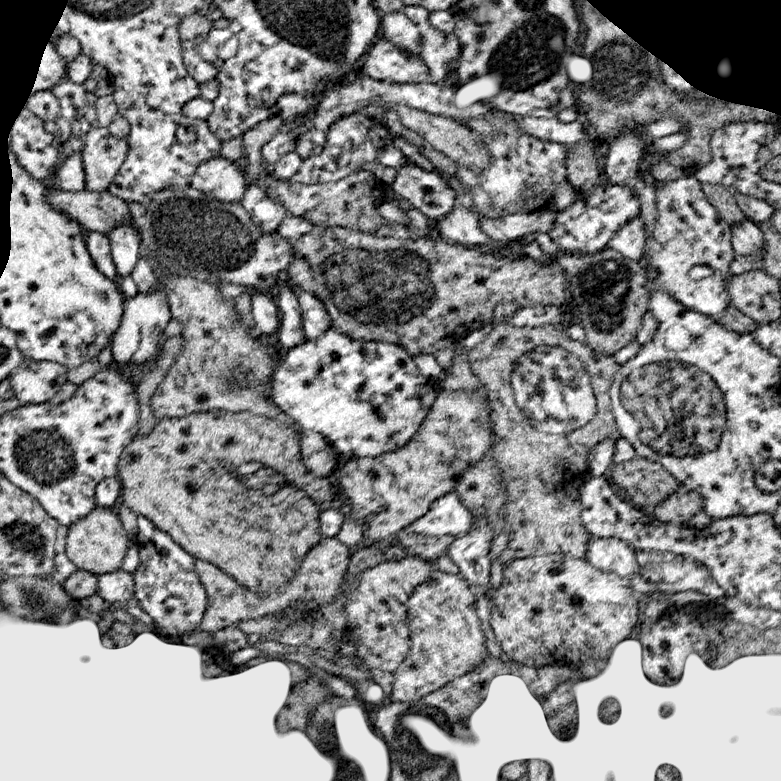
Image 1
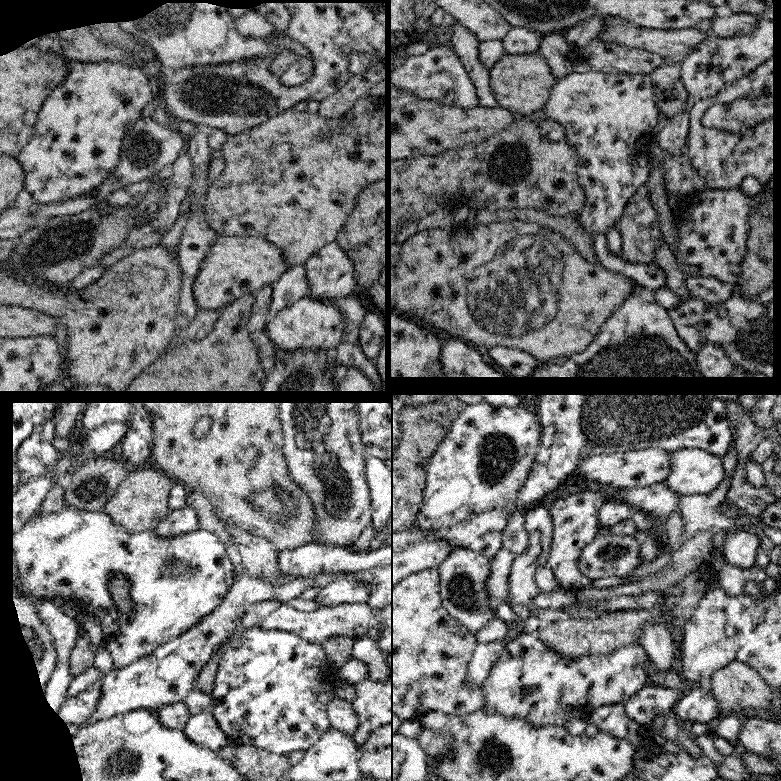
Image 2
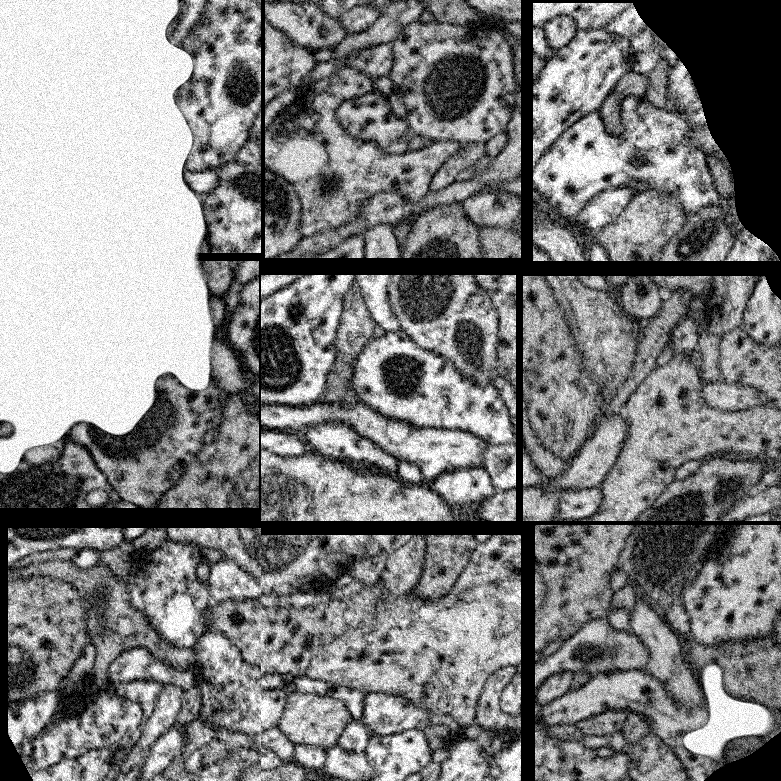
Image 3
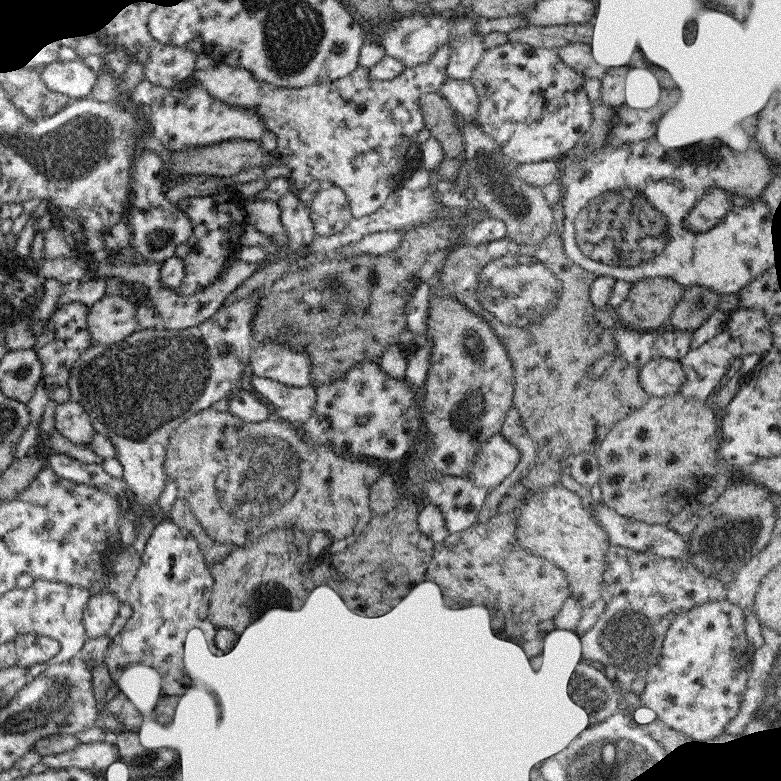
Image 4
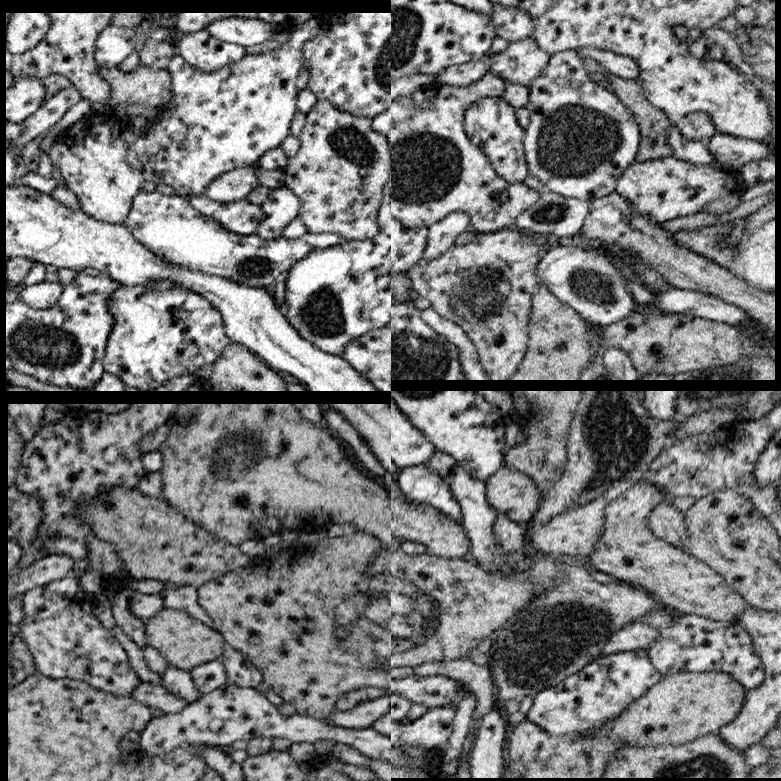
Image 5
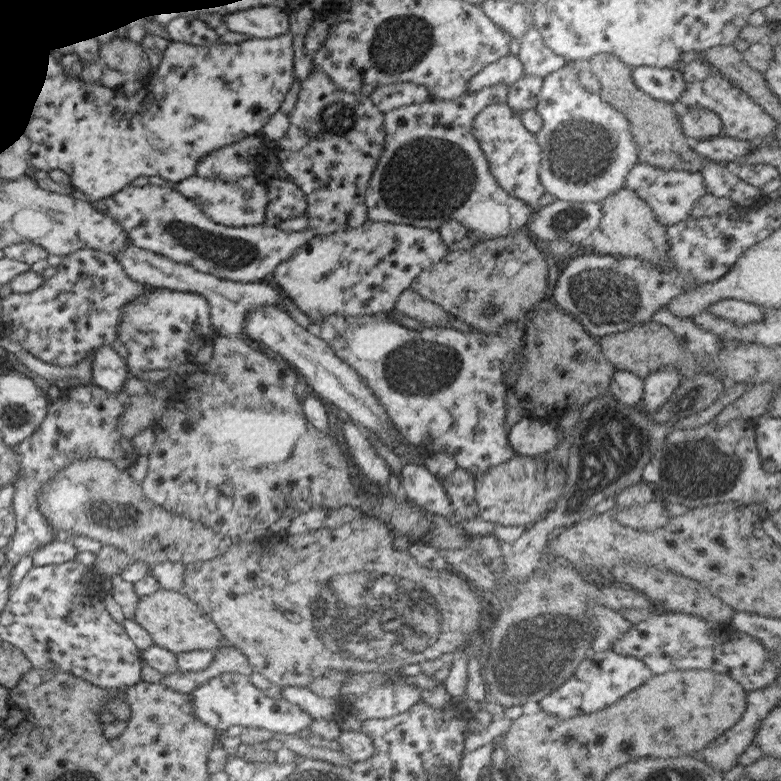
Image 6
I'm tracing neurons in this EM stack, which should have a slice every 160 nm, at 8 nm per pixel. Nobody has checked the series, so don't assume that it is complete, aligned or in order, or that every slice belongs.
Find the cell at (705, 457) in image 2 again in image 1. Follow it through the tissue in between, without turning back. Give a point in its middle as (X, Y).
(217, 178)

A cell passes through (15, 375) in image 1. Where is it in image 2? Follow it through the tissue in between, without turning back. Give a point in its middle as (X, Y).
(673, 139)

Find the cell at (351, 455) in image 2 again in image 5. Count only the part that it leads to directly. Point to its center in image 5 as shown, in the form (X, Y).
(486, 287)

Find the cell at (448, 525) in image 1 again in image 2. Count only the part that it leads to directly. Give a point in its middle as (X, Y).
(315, 325)

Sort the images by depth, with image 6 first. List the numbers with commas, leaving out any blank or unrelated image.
6, 5, 3, 2, 4, 1

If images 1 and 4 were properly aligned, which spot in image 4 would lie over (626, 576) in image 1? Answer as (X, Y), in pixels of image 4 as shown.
(690, 390)

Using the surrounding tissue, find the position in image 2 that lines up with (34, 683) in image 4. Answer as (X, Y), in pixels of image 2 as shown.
(737, 81)

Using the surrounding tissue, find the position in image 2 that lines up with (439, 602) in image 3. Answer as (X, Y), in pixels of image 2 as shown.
(378, 190)

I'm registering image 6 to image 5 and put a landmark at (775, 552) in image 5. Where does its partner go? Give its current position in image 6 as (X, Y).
(776, 556)

